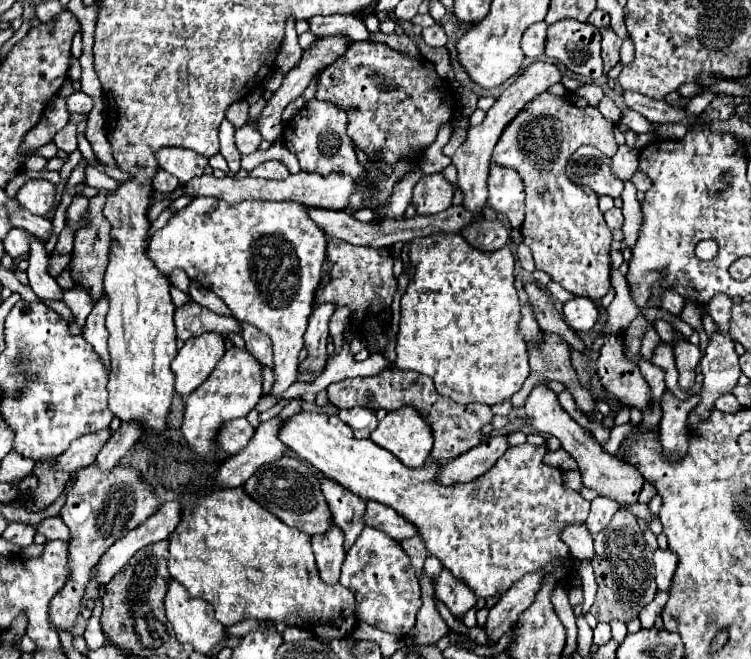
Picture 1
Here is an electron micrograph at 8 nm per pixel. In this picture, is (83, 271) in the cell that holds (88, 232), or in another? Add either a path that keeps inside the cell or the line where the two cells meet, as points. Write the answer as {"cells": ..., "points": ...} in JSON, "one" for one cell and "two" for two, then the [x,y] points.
{"cells":"one","points":[[82,252]]}

